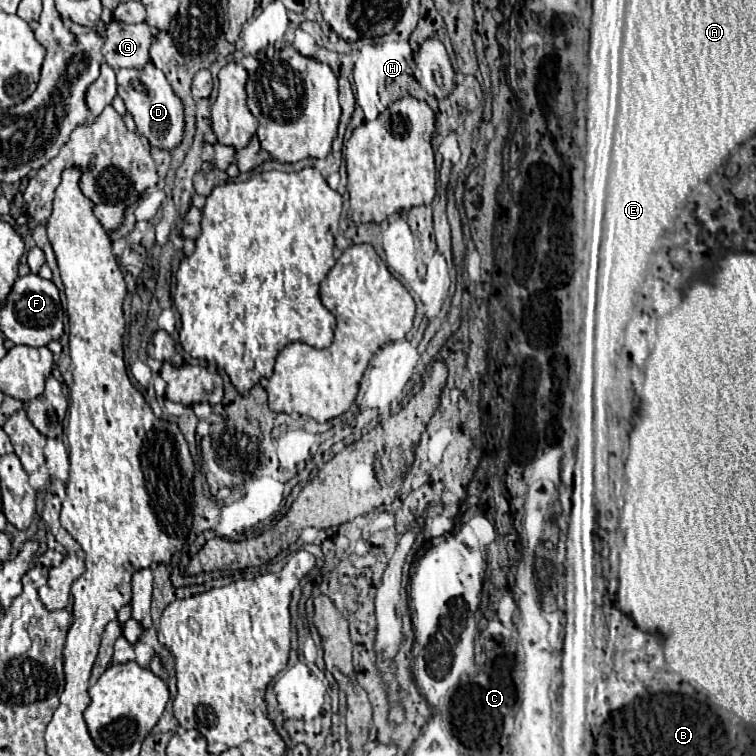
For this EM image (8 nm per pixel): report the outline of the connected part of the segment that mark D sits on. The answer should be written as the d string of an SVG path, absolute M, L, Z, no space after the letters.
M151 62L145 68L121 68L117 72L117 94L125 100L127 112L133 116L137 132L149 140L151 146L161 150L173 150L181 144L185 134L185 114L183 102L173 92L165 74L157 70Z

